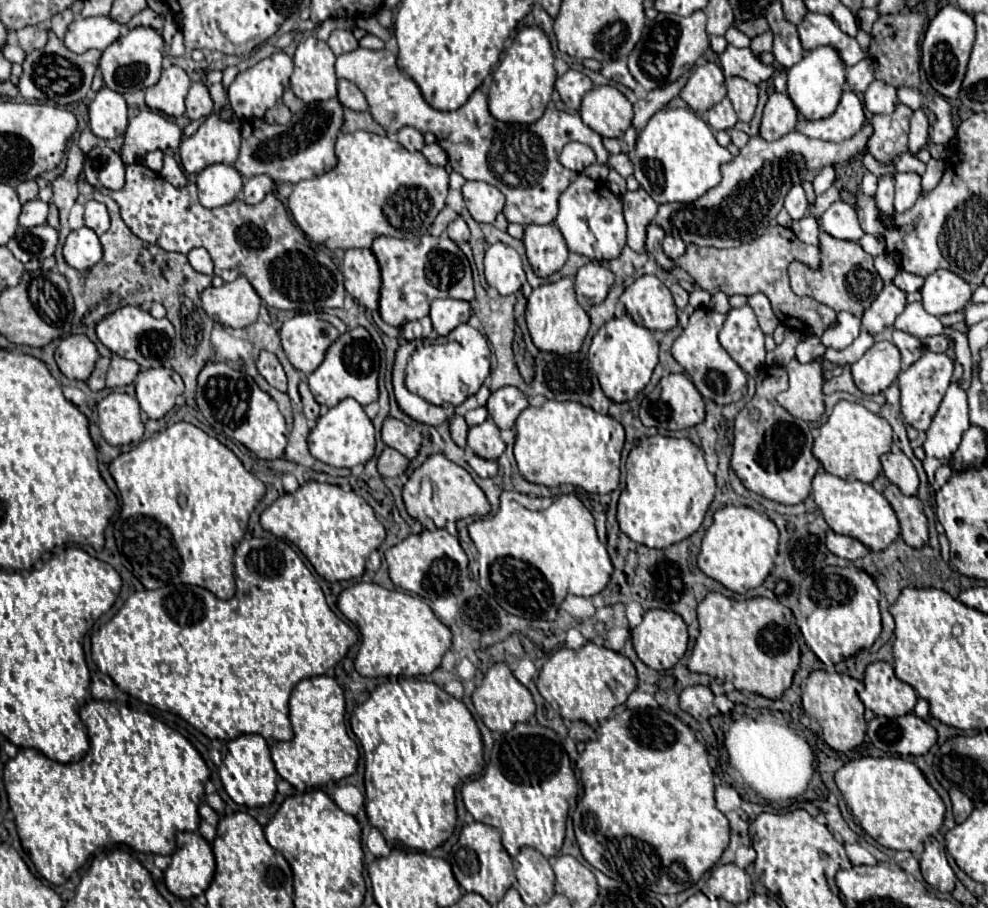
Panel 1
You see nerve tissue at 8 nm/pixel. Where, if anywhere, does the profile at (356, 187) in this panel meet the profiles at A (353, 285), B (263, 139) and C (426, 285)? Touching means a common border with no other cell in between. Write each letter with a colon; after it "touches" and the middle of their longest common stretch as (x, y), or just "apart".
A: touches (357, 248)
B: touches (328, 169)
C: touches (397, 238)

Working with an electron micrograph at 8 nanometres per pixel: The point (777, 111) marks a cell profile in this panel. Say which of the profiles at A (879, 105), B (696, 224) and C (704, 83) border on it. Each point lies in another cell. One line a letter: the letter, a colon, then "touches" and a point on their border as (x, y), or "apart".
A: apart
B: touches (777, 138)
C: apart

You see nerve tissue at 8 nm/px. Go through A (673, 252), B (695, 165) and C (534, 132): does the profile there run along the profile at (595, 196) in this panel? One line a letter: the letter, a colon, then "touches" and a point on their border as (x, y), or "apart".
A: apart
B: apart
C: touches (558, 205)

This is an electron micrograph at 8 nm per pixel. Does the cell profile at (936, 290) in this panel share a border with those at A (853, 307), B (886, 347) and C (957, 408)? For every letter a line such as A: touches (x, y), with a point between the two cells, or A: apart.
A: apart
B: apart
C: apart

